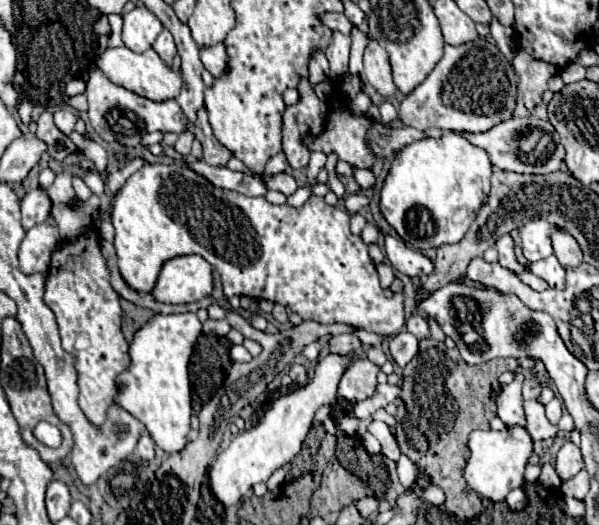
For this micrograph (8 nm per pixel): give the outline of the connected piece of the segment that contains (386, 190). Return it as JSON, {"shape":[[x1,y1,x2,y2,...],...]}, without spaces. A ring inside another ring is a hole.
{"shape":[[446,131,440,137,410,143,394,157,382,185,380,211,404,243,418,251,458,243,488,197,490,175,488,153,458,133]]}

